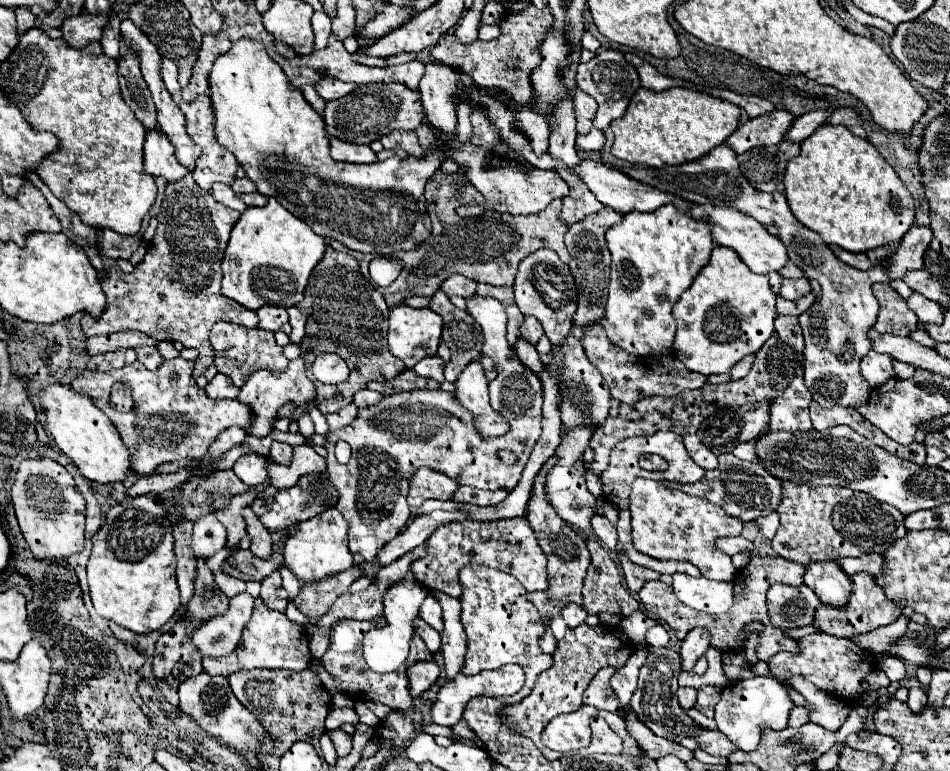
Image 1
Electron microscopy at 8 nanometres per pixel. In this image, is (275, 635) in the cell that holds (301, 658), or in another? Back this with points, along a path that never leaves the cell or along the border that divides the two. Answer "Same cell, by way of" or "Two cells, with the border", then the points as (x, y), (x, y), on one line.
Same cell, by way of (292, 646)

